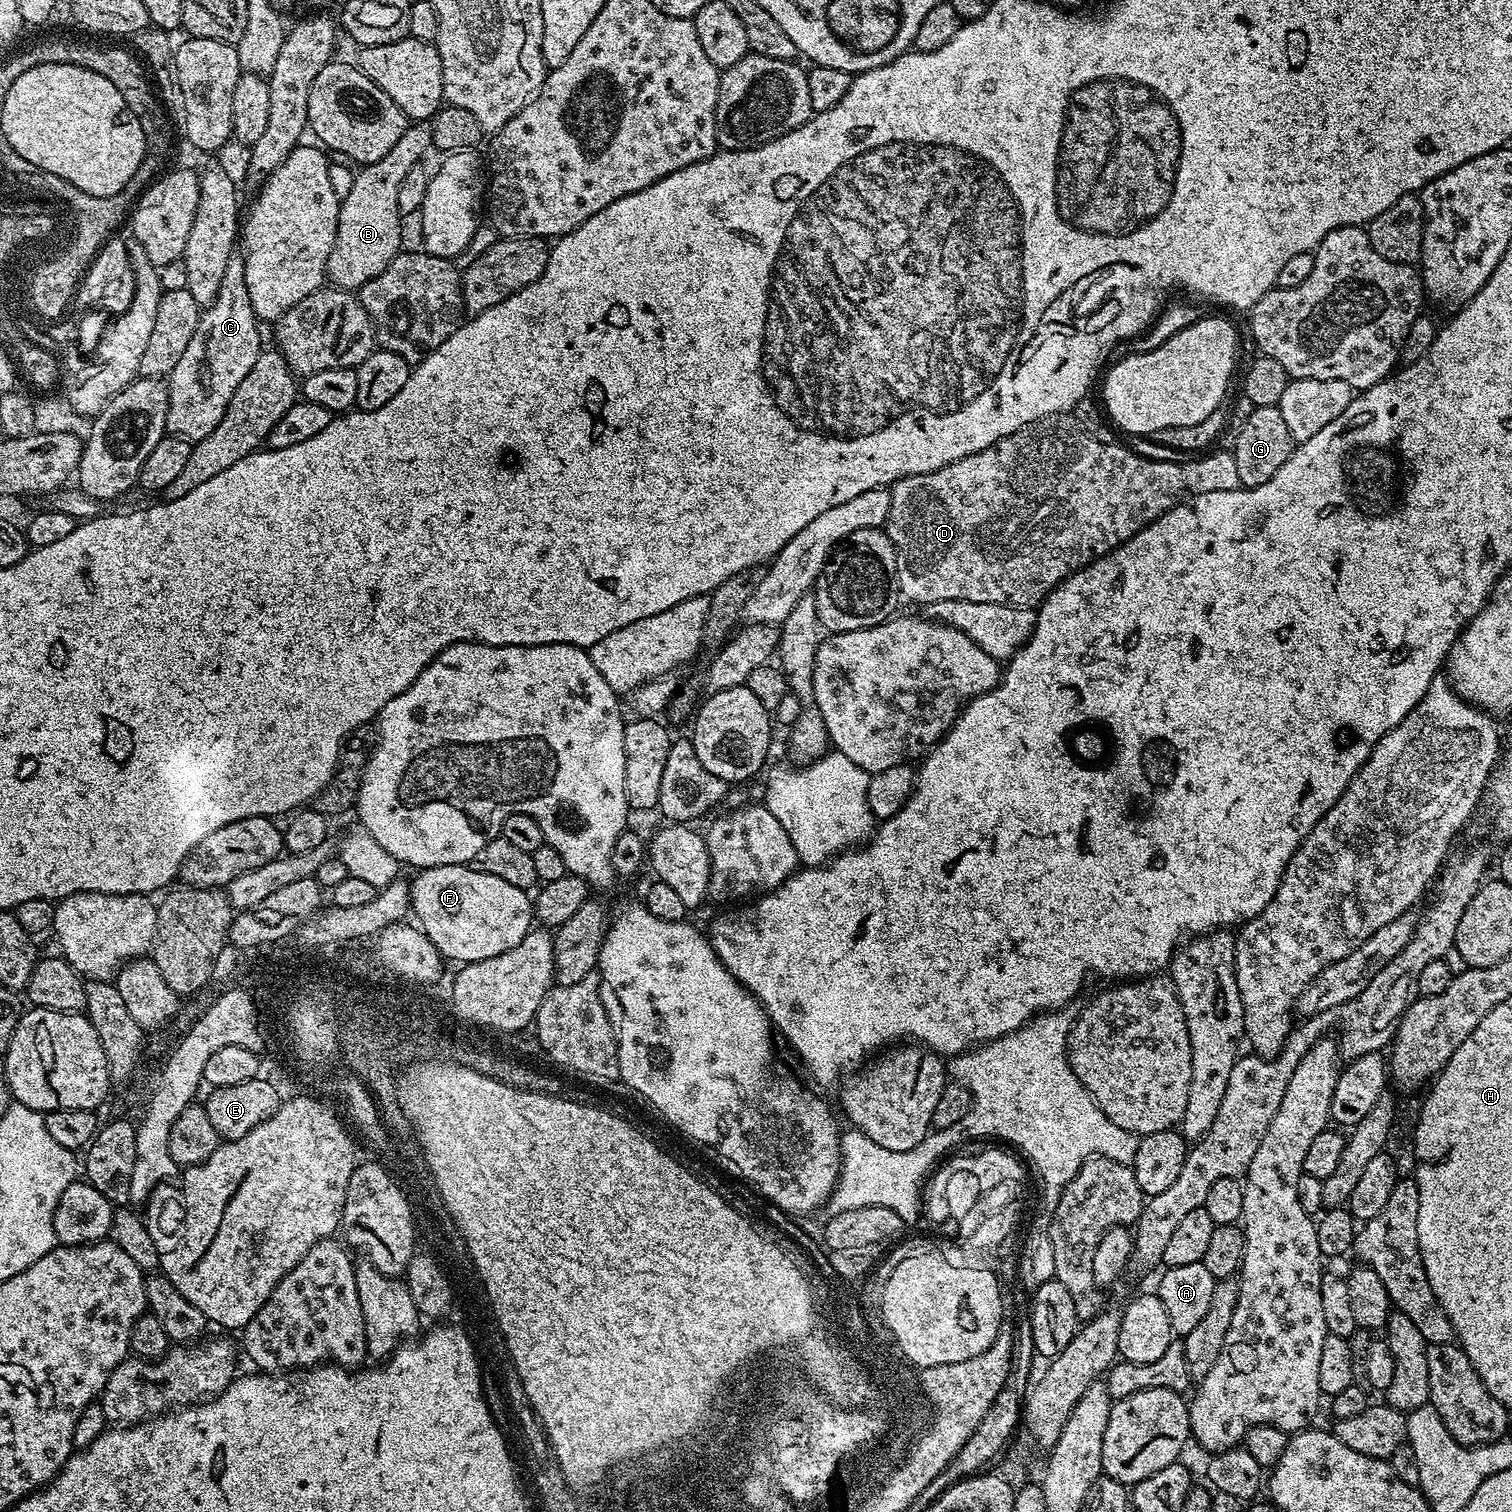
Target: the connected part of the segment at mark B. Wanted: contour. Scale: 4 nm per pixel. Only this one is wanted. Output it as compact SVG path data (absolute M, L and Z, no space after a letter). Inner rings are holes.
M412 122L387 154L382 154L378 162L363 165L356 172L350 194L346 194L346 198L340 202L334 250L330 250L328 259L326 276L335 287L358 290L370 282L370 278L378 278L378 274L390 266L393 258L400 255L400 239L404 236L404 228L400 225L402 213L398 210L398 190L406 174L418 167L423 161L420 159L431 148L431 123Z

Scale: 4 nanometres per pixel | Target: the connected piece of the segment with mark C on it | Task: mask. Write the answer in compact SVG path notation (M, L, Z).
M233 254L226 262L222 286L218 286L214 302L201 311L194 338L190 338L178 366L174 366L166 378L166 429L171 435L195 442L206 438L206 434L211 434L214 426L222 422L222 414L226 414L226 406L230 406L234 390L238 390L242 378L254 370L254 362L258 362L260 357L259 327L254 306L250 306L250 294L246 294L244 257Z

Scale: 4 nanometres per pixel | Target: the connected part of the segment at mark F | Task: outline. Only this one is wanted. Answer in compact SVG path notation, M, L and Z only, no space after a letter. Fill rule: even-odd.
M451 864L421 868L413 876L416 877L411 877L410 880L411 911L414 916L416 912L415 923L430 938L445 961L460 960L461 965L466 965L506 954L506 950L514 950L514 946L518 946L522 938L533 931L534 904L529 893L518 886L510 886L510 882L502 882L502 878L494 878L494 874L479 872L475 866L468 864Z

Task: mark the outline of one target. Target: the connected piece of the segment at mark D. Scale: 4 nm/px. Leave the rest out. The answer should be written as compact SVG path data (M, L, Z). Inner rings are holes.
M1071 415L1047 416L1014 430L1014 434L1006 434L1006 438L986 446L986 450L978 450L933 472L907 476L891 485L886 531L896 555L896 587L903 599L905 596L917 606L943 600L965 600L1035 609L1071 572L1086 567L1091 560L1097 560L1099 556L1108 555L1122 542L1138 534L1138 530L1145 528L1150 521L1157 520L1162 513L1179 504L1185 492L1184 469L1179 463L1176 465L1172 460L1151 460L1148 456L1139 456L1138 453L1123 448L1119 442L1098 442L1090 438L1090 434L1083 432Z

